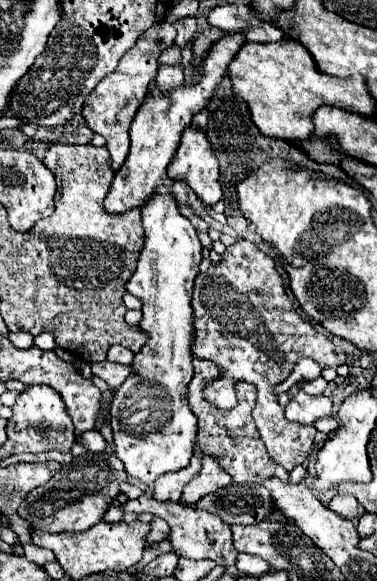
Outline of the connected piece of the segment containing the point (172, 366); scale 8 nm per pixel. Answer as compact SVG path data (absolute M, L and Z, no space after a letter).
M153 193L145 205L143 205L143 229L145 229L145 331L149 333L149 343L145 345L145 437L135 437L135 381L127 379L115 393L113 403L111 403L111 427L113 427L113 443L115 443L115 455L123 461L125 471L139 479L145 485L151 485L155 481L157 475L167 473L167 471L179 471L183 467L189 465L189 459L193 457L195 451L195 437L197 437L197 417L191 413L189 403L187 403L187 385L193 377L193 365L191 365L191 341L193 341L193 311L191 311L191 291L193 291L193 281L199 273L199 263L201 263L201 241L197 237L195 227L189 223L187 217L183 217L179 213L179 203L175 199L175 195L157 195Z

